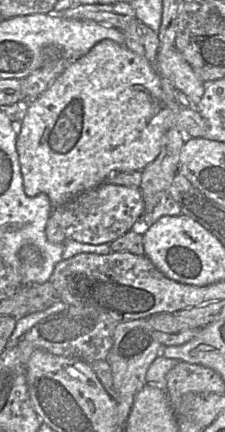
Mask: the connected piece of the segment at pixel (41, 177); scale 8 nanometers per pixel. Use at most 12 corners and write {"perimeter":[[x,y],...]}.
{"perimeter":[[105,39],[19,116],[25,194],[52,210],[142,171],[195,107]]}

